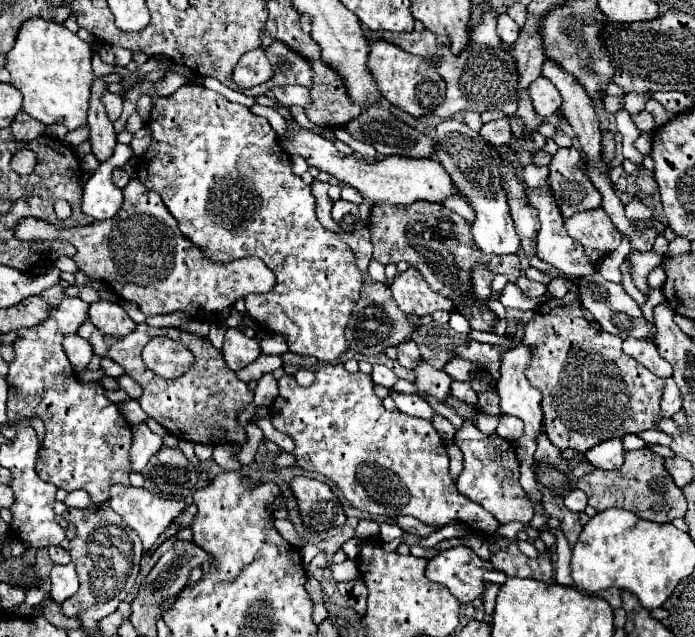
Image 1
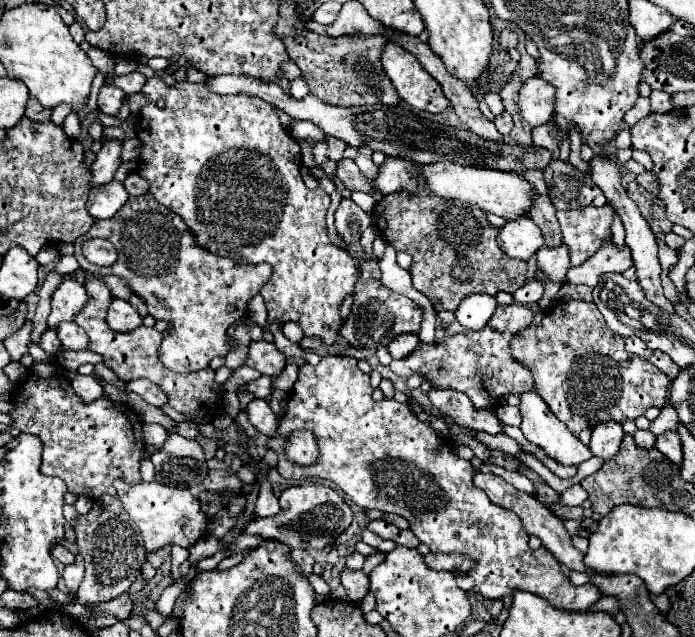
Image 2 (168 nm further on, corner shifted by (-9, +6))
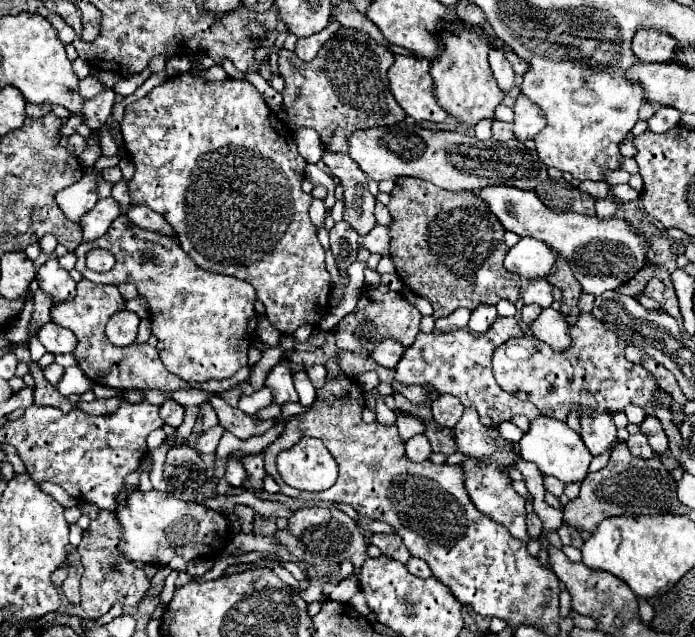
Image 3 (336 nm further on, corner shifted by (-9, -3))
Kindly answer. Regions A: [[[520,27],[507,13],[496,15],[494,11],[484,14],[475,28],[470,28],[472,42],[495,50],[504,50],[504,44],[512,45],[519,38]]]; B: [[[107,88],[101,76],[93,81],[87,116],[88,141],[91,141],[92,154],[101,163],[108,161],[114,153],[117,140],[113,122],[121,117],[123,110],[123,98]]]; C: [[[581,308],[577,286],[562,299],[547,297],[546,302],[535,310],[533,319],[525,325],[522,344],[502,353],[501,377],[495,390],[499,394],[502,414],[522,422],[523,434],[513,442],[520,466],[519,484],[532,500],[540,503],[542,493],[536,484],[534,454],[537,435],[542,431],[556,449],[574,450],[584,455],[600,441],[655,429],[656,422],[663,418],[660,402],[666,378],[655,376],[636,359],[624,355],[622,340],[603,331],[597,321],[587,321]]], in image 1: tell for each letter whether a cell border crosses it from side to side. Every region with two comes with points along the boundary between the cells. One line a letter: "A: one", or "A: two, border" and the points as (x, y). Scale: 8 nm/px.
A: two, border (497, 15), (495, 32), (503, 44)
B: two, border (107, 89), (103, 93), (101, 101), (106, 116), (112, 122)
C: two, border (522, 344), (530, 351), (530, 361), (524, 369), (524, 375), (540, 393), (544, 430)

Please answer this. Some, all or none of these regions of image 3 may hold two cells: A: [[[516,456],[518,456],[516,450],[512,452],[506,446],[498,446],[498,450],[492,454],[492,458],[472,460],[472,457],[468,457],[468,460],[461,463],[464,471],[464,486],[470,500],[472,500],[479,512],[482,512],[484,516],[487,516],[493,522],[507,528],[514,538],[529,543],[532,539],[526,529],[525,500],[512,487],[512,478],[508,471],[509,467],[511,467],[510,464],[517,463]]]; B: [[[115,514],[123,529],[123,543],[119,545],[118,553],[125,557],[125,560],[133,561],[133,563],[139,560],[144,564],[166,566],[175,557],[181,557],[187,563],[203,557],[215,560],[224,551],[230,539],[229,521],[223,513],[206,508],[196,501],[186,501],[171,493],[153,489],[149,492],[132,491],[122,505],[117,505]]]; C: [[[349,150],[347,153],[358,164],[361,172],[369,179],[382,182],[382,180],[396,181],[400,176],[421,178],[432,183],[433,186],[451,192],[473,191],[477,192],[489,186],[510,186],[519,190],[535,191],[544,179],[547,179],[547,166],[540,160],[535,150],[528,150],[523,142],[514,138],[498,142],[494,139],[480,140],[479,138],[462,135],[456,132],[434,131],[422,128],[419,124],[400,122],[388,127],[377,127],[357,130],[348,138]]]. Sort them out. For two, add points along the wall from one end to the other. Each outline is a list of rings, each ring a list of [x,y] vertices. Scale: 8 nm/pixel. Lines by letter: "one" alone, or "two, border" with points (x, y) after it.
A: one
B: one
C: one

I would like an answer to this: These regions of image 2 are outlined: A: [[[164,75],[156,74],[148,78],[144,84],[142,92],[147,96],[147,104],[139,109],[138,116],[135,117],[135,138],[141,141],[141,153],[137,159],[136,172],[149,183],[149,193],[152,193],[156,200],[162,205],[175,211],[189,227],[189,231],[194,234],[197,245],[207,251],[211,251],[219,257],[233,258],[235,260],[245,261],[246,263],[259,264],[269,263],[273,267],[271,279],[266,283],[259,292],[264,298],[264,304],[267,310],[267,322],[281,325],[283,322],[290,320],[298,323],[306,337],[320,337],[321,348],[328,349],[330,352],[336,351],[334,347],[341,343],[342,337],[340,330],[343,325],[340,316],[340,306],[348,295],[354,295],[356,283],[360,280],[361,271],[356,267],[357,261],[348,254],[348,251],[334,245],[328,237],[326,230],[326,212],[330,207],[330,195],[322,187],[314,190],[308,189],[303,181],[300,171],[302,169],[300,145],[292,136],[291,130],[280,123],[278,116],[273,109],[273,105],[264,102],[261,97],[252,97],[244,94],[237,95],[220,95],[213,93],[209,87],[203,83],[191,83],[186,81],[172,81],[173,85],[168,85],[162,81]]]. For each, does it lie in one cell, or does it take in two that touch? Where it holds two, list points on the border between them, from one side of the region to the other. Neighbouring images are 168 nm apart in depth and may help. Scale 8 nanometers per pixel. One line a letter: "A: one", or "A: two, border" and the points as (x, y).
A: one

